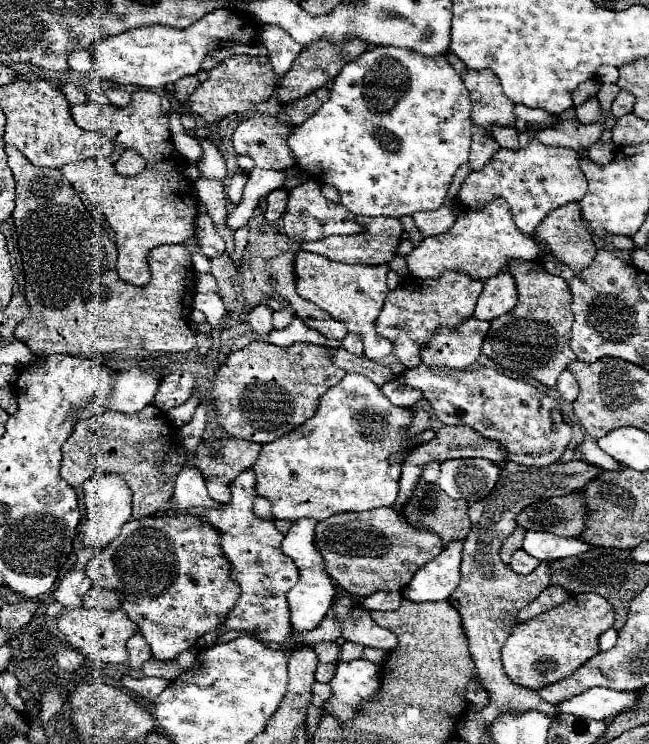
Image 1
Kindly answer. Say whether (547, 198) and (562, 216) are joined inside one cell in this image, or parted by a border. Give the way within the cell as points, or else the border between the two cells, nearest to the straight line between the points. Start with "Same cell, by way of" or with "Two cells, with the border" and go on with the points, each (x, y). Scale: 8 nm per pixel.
Two cells, with the border (534, 238), (537, 227), (553, 209), (573, 201), (579, 202)

